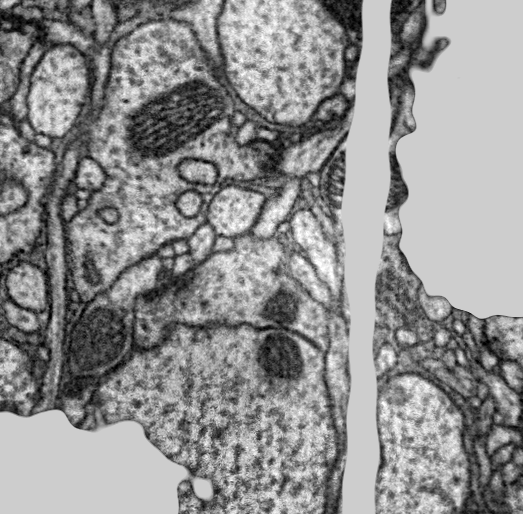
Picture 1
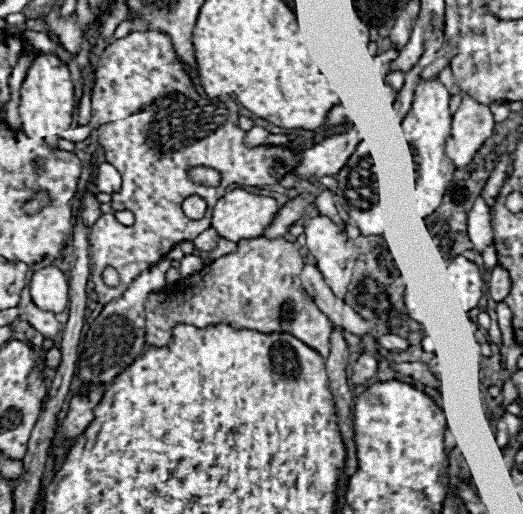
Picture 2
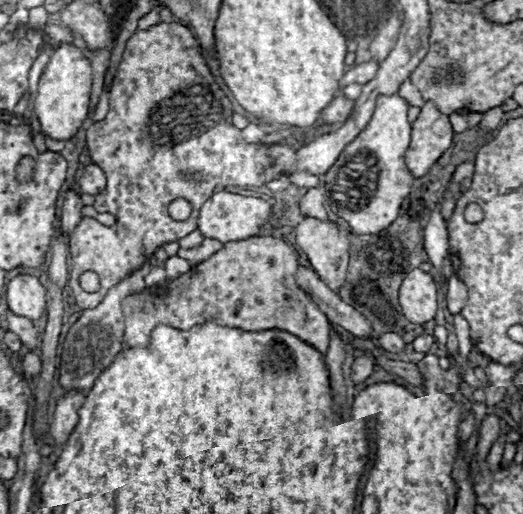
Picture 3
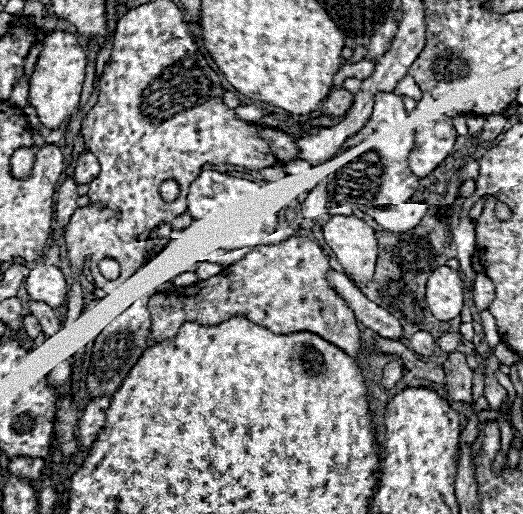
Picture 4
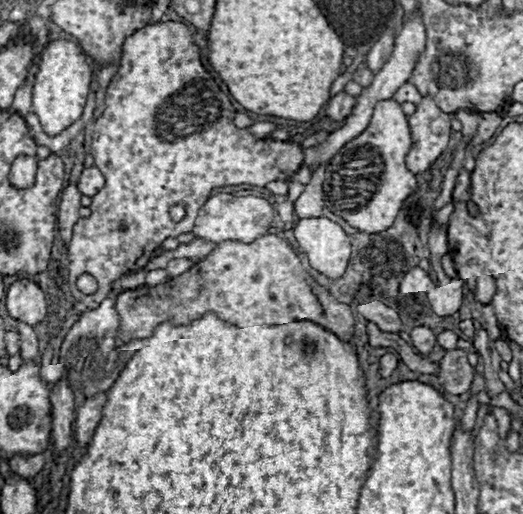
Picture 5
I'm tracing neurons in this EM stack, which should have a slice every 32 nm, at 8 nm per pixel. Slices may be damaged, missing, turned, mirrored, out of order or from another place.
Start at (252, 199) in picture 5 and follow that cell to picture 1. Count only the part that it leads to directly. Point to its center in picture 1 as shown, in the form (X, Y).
(235, 211)

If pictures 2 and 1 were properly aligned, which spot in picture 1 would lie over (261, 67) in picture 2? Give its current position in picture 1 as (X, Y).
(285, 55)

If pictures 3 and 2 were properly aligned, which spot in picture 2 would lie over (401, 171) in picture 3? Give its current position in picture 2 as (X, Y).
(443, 159)

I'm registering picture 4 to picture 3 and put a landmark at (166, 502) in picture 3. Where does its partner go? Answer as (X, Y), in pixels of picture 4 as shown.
(169, 510)

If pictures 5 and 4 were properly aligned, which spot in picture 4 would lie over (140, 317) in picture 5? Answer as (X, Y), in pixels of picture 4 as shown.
(169, 316)

